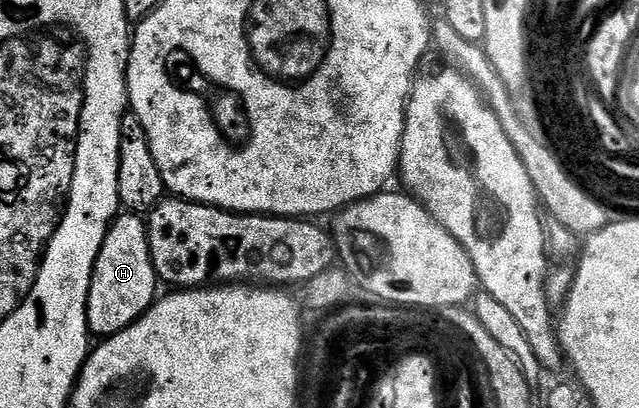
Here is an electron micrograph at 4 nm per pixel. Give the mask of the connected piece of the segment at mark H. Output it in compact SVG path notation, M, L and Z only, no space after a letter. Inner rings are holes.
M122 212L110 224L110 231L106 234L104 244L96 256L96 264L90 281L90 291L88 292L86 315L88 316L91 335L109 336L128 328L140 316L144 316L159 297L158 286L160 287L160 279L152 264L152 252L148 244L146 223L147 219L143 215Z

